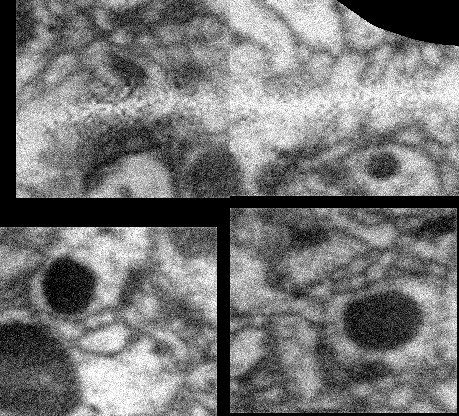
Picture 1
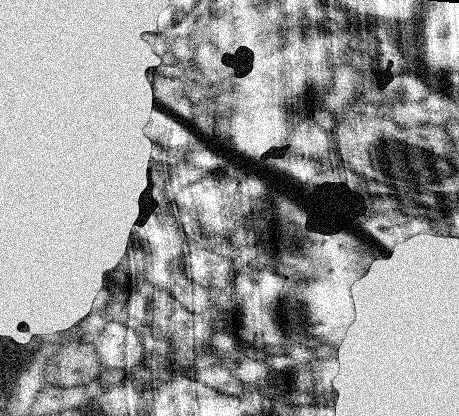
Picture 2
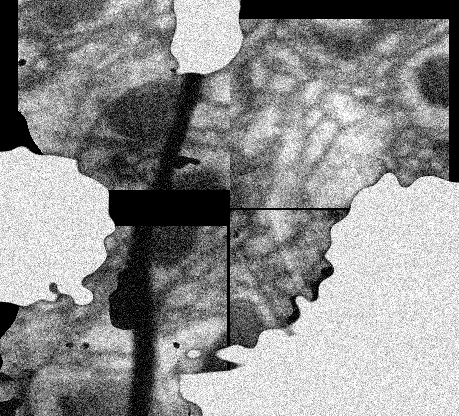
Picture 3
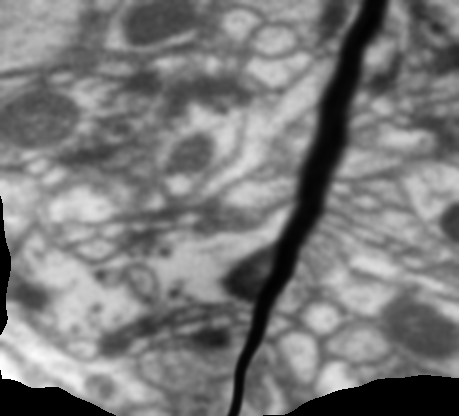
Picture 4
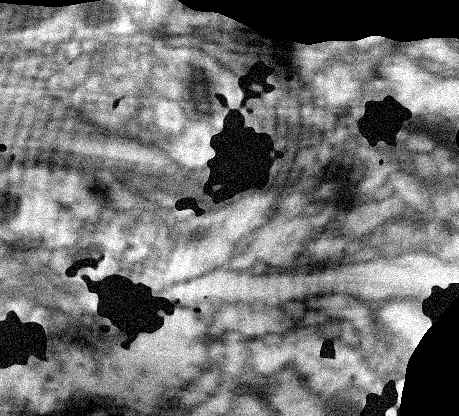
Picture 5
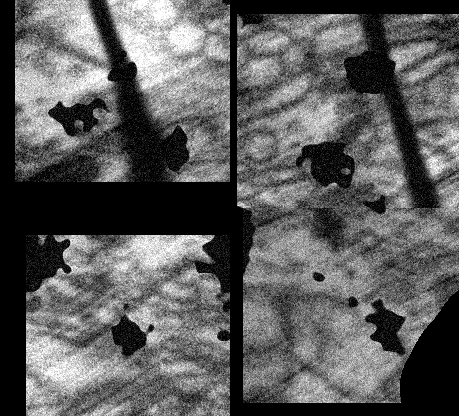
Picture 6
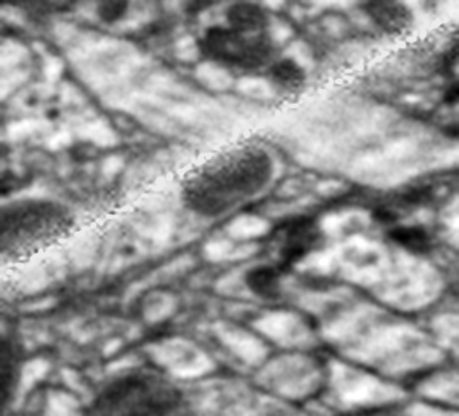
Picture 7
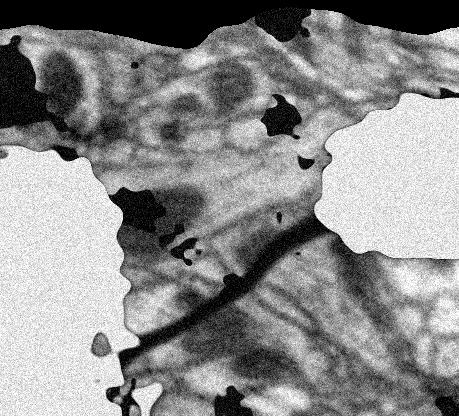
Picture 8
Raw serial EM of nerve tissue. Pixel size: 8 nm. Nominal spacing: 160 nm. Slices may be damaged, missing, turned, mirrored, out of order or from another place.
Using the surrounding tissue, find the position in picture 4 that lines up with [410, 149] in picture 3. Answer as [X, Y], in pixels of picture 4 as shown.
[409, 81]

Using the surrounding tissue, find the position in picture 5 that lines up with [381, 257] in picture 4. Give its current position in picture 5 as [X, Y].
[340, 367]

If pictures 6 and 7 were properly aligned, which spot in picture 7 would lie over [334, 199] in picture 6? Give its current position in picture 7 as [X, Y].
[128, 395]

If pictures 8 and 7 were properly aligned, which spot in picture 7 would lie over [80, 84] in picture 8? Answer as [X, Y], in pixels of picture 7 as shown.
[380, 28]

